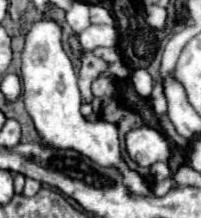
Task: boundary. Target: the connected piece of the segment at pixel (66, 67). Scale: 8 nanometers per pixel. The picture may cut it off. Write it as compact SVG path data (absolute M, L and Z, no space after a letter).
M51 17L39 19L27 33L25 47L23 47L23 69L21 69L20 76L25 107L35 123L35 129L39 133L43 147L73 149L73 151L89 157L91 161L97 161L99 165L117 169L125 177L125 185L129 185L129 189L133 193L137 193L137 195L153 193L151 187L145 185L145 181L135 171L127 169L125 161L121 159L117 127L103 119L89 121L85 115L81 115L81 111L79 111L81 93L77 87L77 75L73 71L71 59L67 57L67 53L61 45L61 27Z

